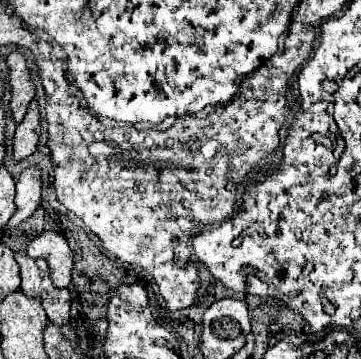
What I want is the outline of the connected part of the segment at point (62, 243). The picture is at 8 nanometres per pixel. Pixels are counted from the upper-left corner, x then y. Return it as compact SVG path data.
M42 232L36 236L28 248L26 254L30 258L44 258L50 268L52 284L56 288L66 288L70 286L70 272L74 266L74 254L66 242L66 238L58 232Z

